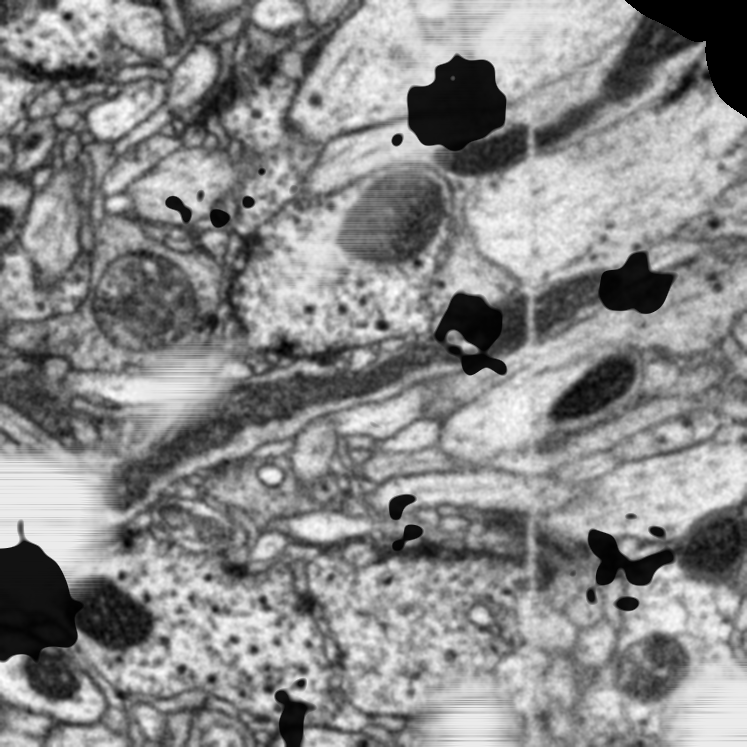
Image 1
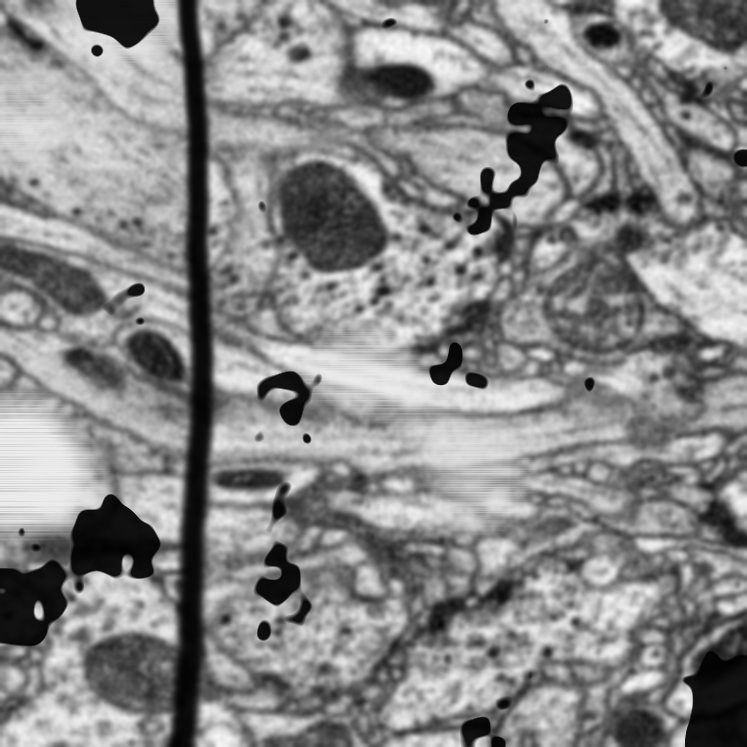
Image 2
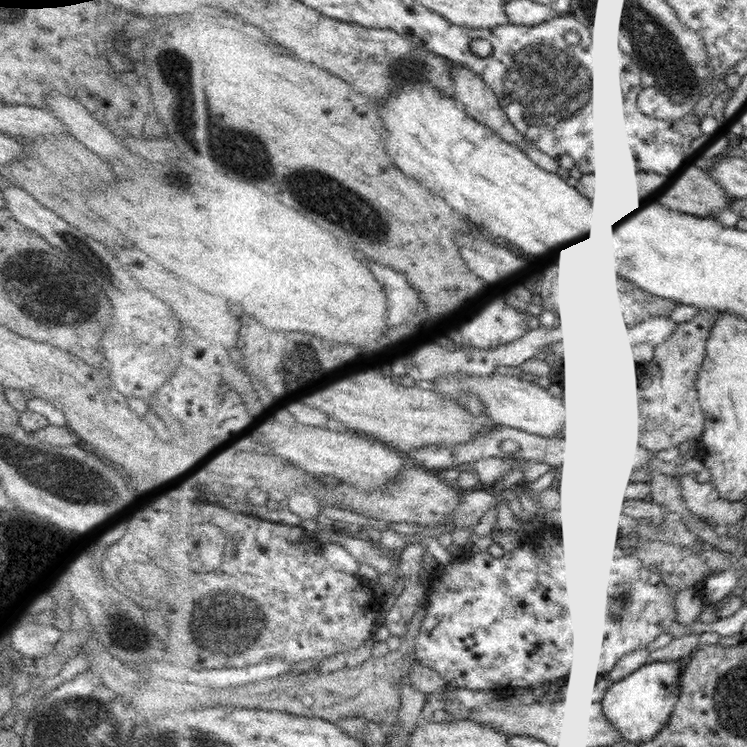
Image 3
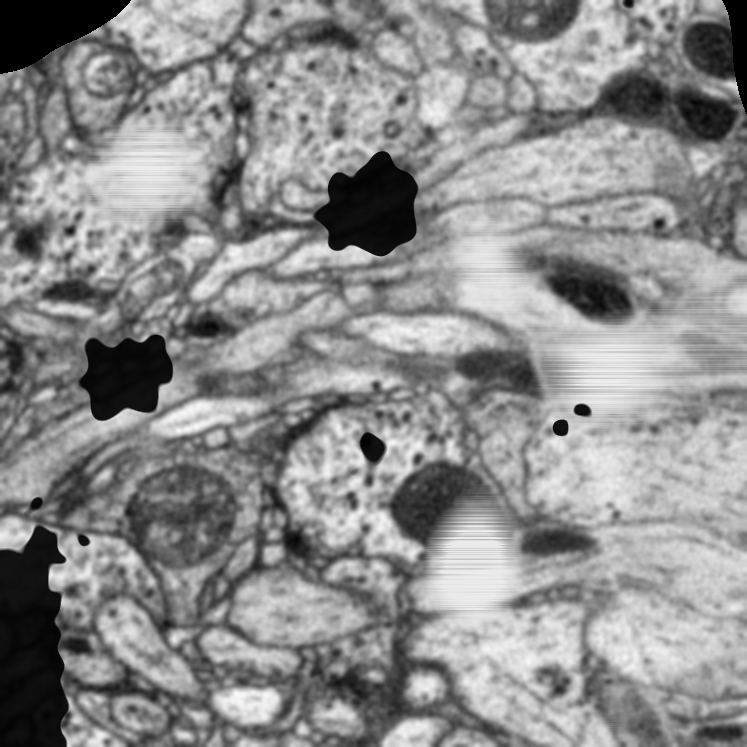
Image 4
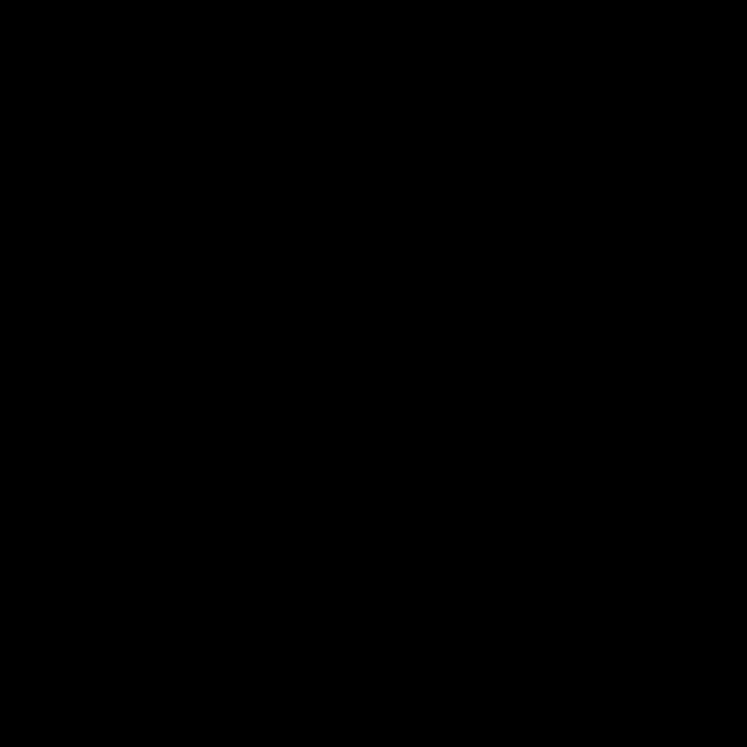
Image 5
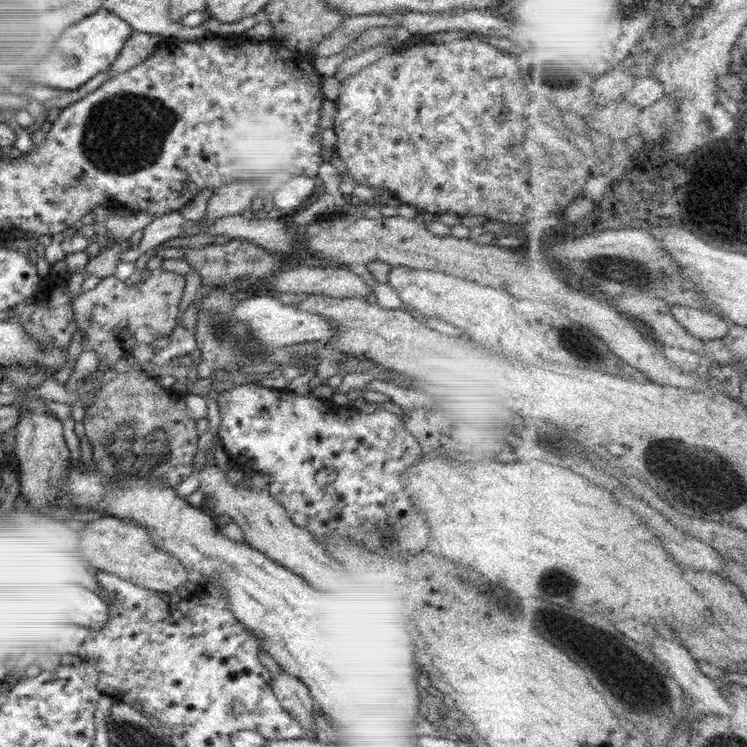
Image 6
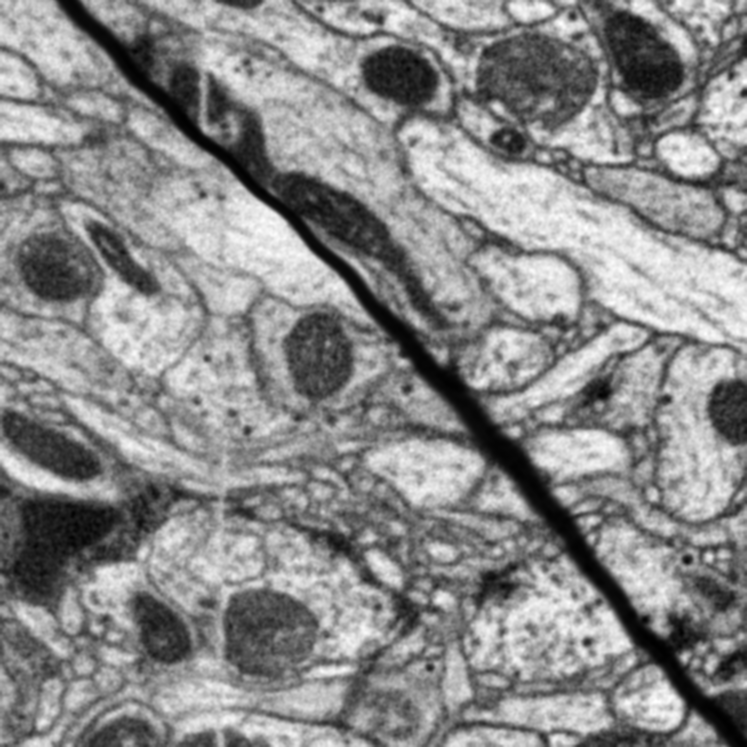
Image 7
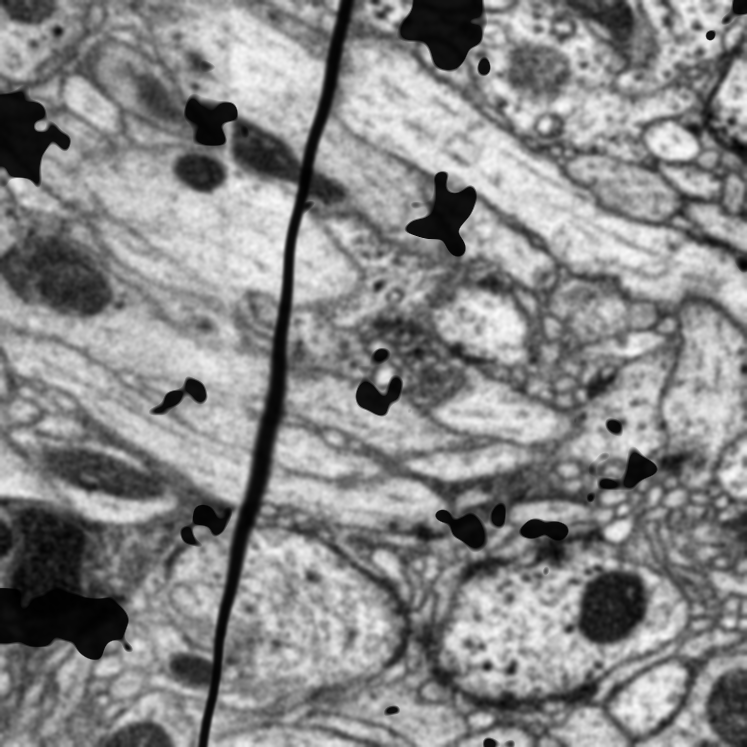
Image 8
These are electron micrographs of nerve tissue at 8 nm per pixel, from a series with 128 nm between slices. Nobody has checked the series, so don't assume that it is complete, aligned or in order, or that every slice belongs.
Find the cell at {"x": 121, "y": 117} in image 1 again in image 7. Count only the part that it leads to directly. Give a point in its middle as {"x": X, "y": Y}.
{"x": 684, "y": 151}

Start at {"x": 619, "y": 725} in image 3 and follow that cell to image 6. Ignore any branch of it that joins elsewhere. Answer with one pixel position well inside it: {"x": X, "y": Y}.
{"x": 80, "y": 51}

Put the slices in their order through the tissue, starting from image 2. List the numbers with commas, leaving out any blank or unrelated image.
2, 4, 1, 6, 8, 3, 7

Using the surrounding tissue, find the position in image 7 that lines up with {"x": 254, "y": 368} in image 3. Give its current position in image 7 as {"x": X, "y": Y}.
{"x": 268, "y": 343}

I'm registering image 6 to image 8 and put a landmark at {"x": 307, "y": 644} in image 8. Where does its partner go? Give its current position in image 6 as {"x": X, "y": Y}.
{"x": 437, "y": 102}

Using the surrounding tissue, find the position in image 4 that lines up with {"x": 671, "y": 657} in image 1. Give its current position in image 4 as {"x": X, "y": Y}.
{"x": 560, "y": 6}

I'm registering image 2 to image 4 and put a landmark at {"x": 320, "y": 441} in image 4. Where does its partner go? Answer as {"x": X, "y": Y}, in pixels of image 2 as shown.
{"x": 437, "y": 328}

